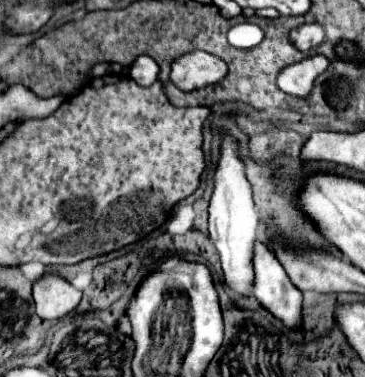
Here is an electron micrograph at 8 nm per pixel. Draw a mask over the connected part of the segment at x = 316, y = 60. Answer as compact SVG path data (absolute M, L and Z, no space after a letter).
M314 54L314 56L300 60L300 62L290 64L288 68L280 70L278 88L286 94L306 98L312 92L316 78L328 70L328 62L330 60L326 56Z

